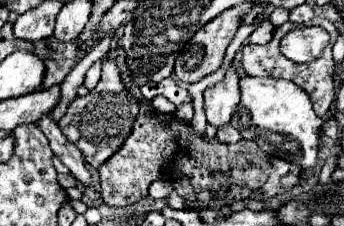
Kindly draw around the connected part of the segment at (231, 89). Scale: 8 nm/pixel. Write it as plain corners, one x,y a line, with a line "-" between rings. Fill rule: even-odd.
234,67
228,69
222,83
208,87
204,91
204,111
206,119
214,127
224,127
230,123
232,113
240,103
240,89
238,89
238,73

